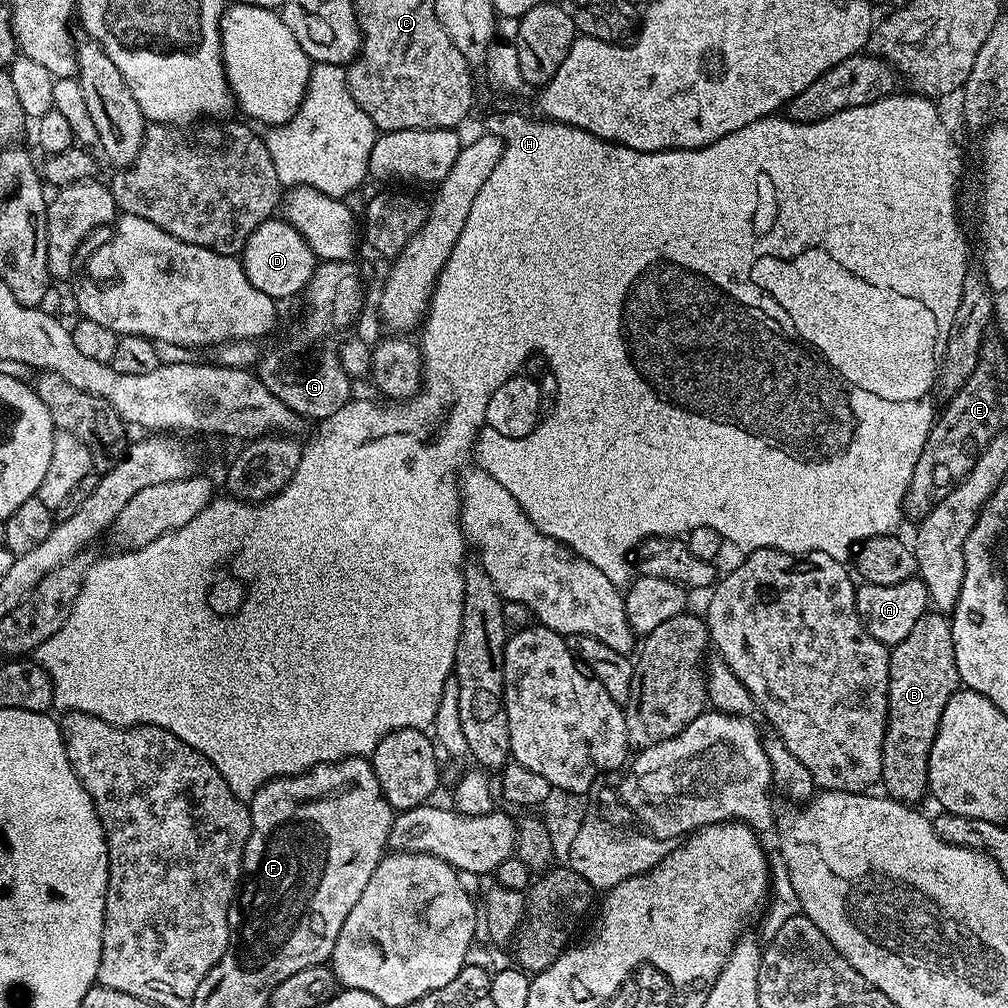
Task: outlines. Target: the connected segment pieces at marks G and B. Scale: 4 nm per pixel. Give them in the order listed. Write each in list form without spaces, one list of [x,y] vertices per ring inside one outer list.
[[[349,261],[317,263],[308,287],[302,293],[302,300],[308,303],[308,309],[300,324],[300,336],[308,340],[308,360],[288,360],[292,356],[292,348],[284,344],[281,348],[274,349],[269,356],[267,353],[258,364],[258,375],[266,390],[270,390],[278,402],[290,406],[290,410],[297,412],[305,421],[329,420],[354,396],[353,381],[340,365],[337,349],[328,348],[328,343],[335,336],[343,337],[349,331],[347,328],[359,318],[360,311],[364,308],[364,284],[354,265]]]
[[[935,610],[926,611],[910,629],[910,634],[902,638],[902,642],[891,645],[888,654],[888,725],[884,731],[880,784],[892,799],[901,804],[916,806],[923,796],[929,795],[930,746],[934,746],[938,722],[942,718],[942,710],[946,710],[946,702],[950,702],[950,698],[955,692],[961,691],[961,688],[958,662],[954,662],[954,638],[949,617]]]

